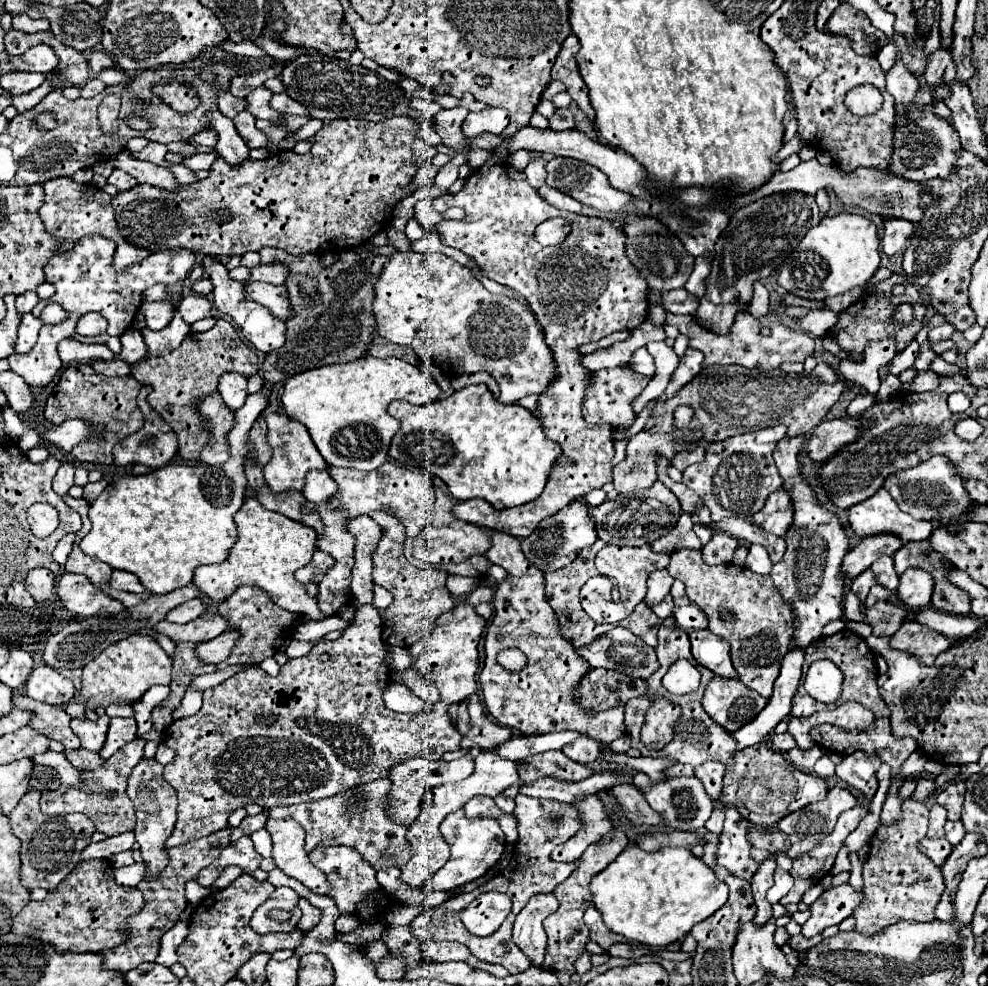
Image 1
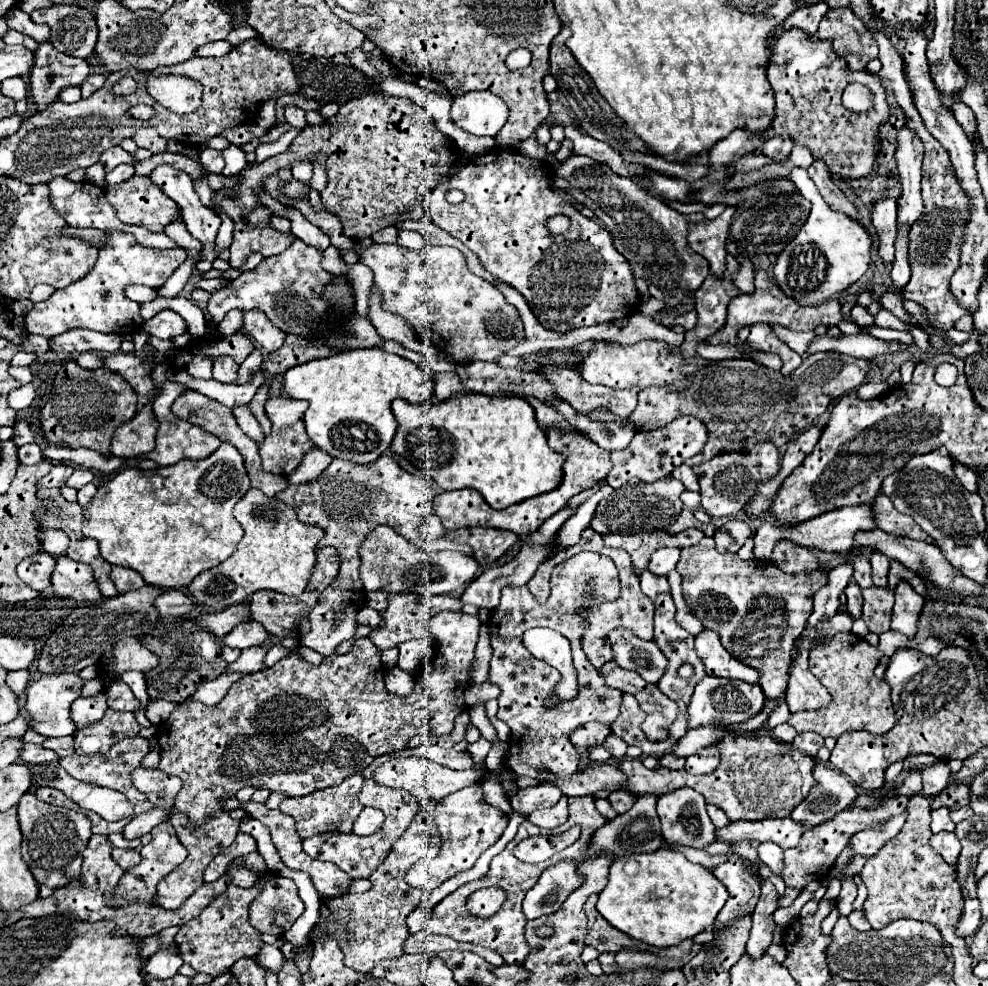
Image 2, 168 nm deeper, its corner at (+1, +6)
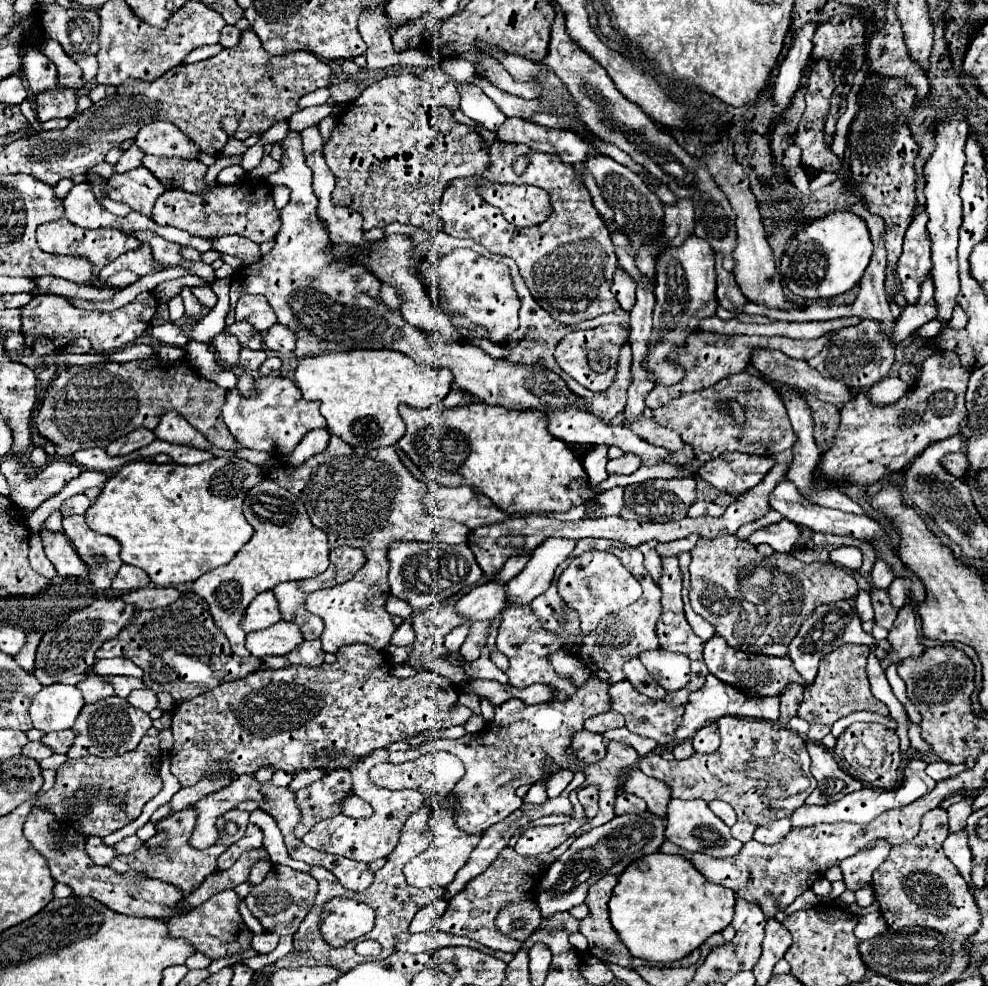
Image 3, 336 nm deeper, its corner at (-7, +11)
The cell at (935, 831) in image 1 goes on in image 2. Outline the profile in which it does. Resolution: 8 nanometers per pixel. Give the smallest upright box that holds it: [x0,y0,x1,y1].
[932,807,954,833]

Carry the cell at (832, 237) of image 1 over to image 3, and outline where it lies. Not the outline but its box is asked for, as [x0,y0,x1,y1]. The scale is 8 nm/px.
[780,210,872,300]

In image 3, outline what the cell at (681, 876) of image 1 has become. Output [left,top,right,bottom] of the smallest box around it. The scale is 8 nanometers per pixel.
[608,852,734,964]

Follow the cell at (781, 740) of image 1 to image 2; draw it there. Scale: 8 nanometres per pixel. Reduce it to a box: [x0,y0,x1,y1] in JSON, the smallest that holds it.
[772,723,796,743]

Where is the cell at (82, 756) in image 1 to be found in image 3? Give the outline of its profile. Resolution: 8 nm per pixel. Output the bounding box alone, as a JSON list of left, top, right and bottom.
[42,730,76,754]

